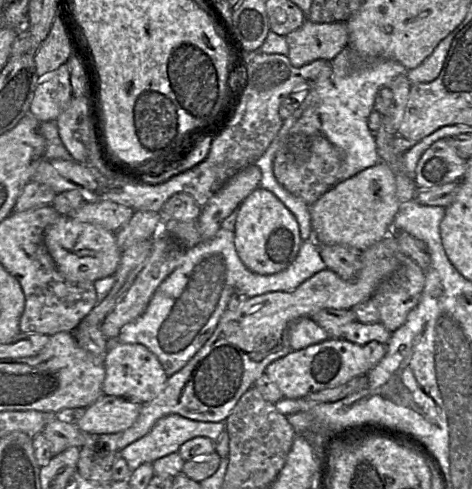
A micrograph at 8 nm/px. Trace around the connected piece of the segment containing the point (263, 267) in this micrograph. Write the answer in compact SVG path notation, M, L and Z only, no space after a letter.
M257 187L239 205L233 230L238 257L250 271L270 275L287 268L302 244L299 225L293 214L270 191Z

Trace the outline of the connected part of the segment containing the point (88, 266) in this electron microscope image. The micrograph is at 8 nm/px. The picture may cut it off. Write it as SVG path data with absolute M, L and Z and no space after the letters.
M62 215L46 227L44 243L58 271L71 282L95 282L112 276L118 267L122 253L116 243L115 232Z

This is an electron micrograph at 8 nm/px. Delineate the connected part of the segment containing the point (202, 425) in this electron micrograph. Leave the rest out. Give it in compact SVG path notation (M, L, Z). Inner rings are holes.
M170 414L156 421L145 436L117 452L117 457L124 459L130 471L134 471L144 463L153 463L164 456L178 452L183 443L195 437L207 437L213 441L217 441L224 430L224 422L194 421L180 415Z

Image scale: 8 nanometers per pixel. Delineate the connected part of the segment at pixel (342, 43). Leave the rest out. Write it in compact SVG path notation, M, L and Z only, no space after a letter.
M305 19L303 25L285 36L289 60L301 67L314 60L333 60L349 45L346 22L315 23Z

